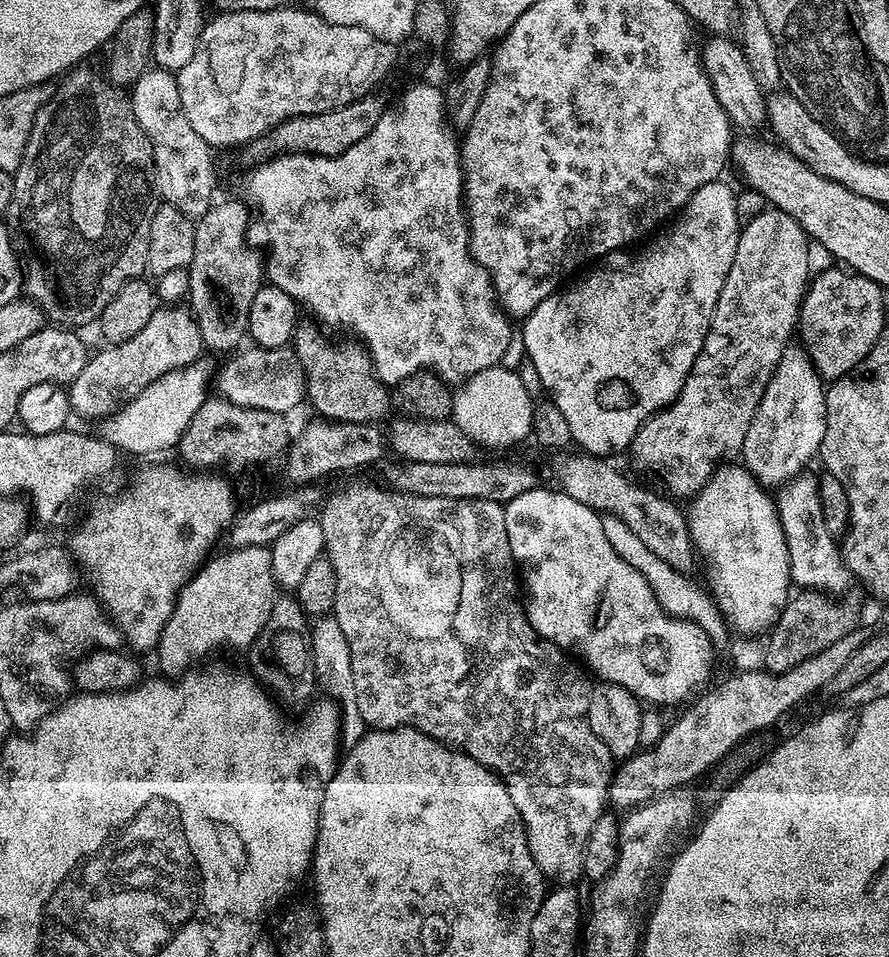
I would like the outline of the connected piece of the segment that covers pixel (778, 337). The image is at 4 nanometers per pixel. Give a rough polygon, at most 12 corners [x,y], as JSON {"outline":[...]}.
{"outline":[[741,227],[704,345],[632,439],[691,498],[731,461],[810,283],[809,238]]}

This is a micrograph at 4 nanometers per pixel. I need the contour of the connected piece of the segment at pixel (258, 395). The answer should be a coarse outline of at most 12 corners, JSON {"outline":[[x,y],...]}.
{"outline":[[248,346],[214,388],[234,406],[288,414],[305,403],[291,347]]}

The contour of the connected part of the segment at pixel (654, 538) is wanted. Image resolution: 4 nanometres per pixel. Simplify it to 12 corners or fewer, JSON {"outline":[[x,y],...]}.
{"outline":[[579,454],[559,491],[616,516],[674,570],[698,564],[688,517],[631,484],[607,459]]}

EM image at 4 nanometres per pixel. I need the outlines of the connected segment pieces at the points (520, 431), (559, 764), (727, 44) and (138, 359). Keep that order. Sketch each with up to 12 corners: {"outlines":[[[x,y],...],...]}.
{"outlines":[[[499,364],[453,395],[452,419],[472,443],[528,440],[533,403]],[[504,505],[318,516],[358,714],[496,773],[545,881],[614,758]],[[735,39],[700,48],[710,86],[740,134],[765,127],[768,102]],[[157,307],[67,385],[72,412],[111,417],[201,359],[187,307]]]}

